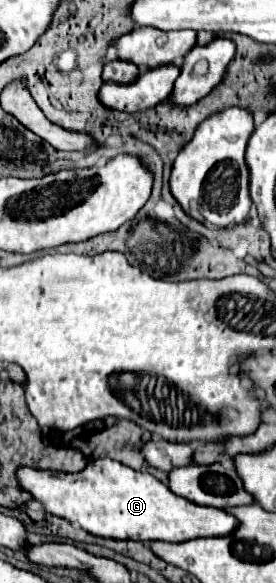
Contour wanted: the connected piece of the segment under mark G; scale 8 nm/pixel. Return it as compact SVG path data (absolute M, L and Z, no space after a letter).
M112 459L88 461L80 473L58 473L24 467L18 471L22 489L46 505L46 511L80 525L84 531L104 539L168 541L184 543L198 537L228 537L238 529L234 515L224 509L196 505L174 495L162 481L146 471L134 471Z

